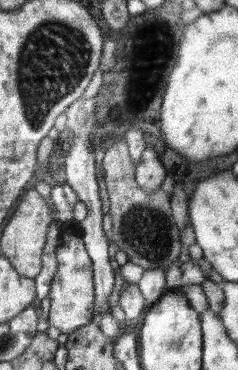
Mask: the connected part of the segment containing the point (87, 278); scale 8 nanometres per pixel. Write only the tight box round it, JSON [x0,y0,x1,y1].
[48,226,95,335]

